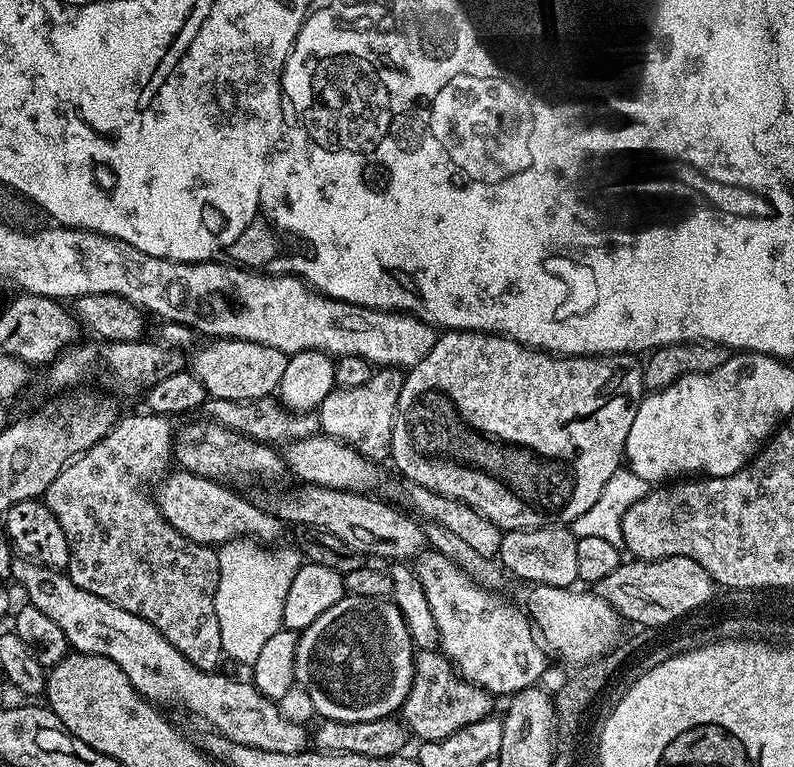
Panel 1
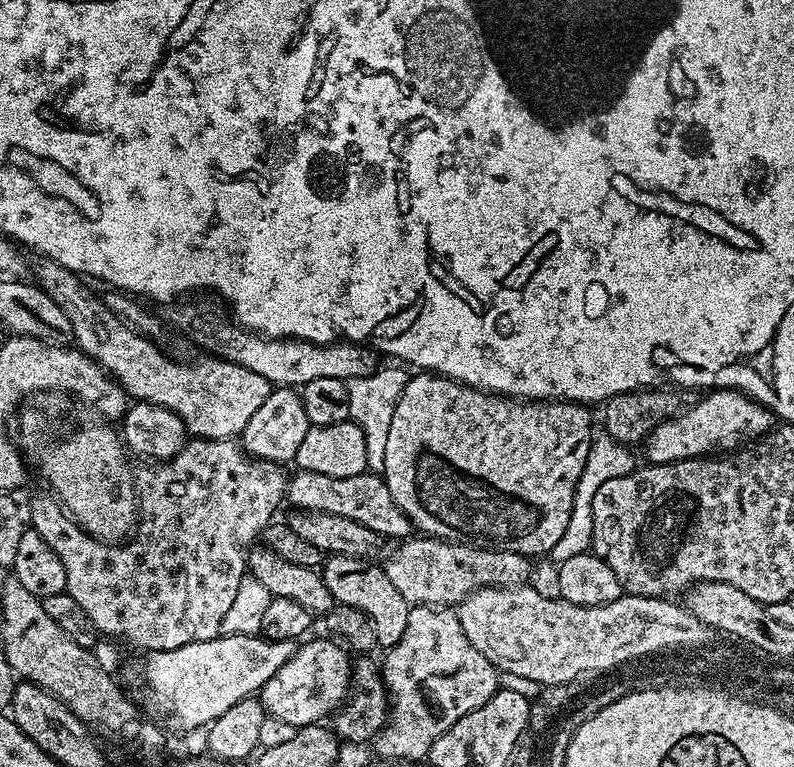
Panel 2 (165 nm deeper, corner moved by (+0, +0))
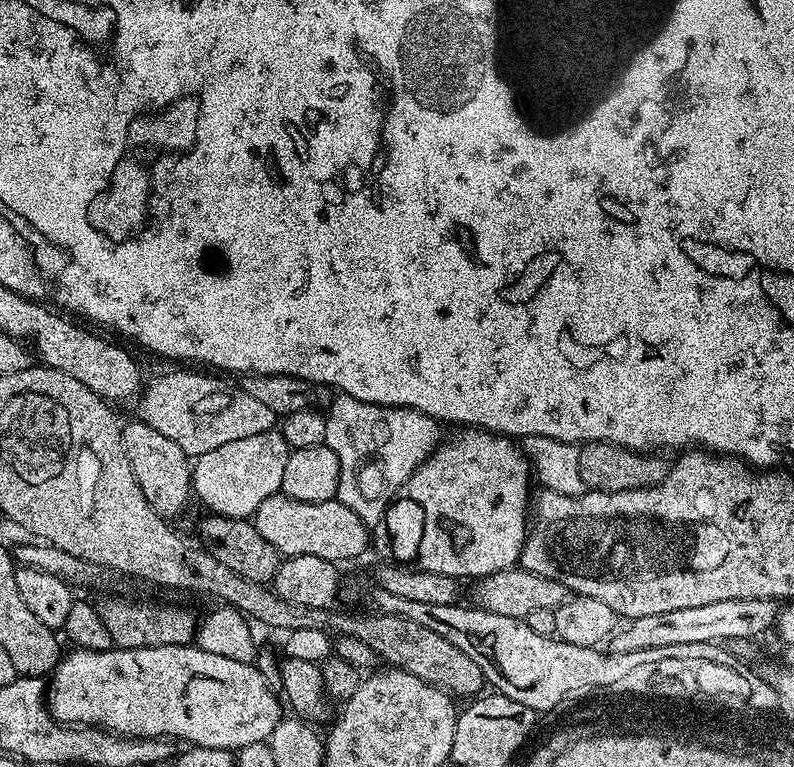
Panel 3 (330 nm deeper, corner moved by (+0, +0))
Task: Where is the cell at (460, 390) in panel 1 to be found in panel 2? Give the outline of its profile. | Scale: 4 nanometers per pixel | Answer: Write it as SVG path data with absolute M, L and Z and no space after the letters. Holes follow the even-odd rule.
M421 371L416 376L413 375L409 379L408 385L402 390L396 403L394 418L390 422L390 435L386 437L386 454L384 455L382 475L390 490L390 498L394 498L394 502L398 502L398 506L421 533L442 540L463 542L473 546L491 546L498 550L517 552L529 558L543 557L545 554L551 553L554 546L558 546L558 538L562 538L562 534L566 534L566 526L570 522L576 487L588 461L589 447L594 440L592 416L588 412L591 411L583 404L546 400L521 402L516 398L483 392L481 388L471 388L458 383L457 380L452 380L449 376L438 376Z

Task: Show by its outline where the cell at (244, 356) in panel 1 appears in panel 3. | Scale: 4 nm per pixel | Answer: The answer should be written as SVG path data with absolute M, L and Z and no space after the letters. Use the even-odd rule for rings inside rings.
M204 370L192 371L196 372L168 372L154 377L149 384L147 381L139 393L140 405L135 413L145 424L154 426L158 434L166 434L170 442L178 442L188 457L213 452L218 446L226 446L226 442L238 442L238 438L250 438L250 434L271 432L277 427L274 410L235 383L227 384L219 380L224 378Z

